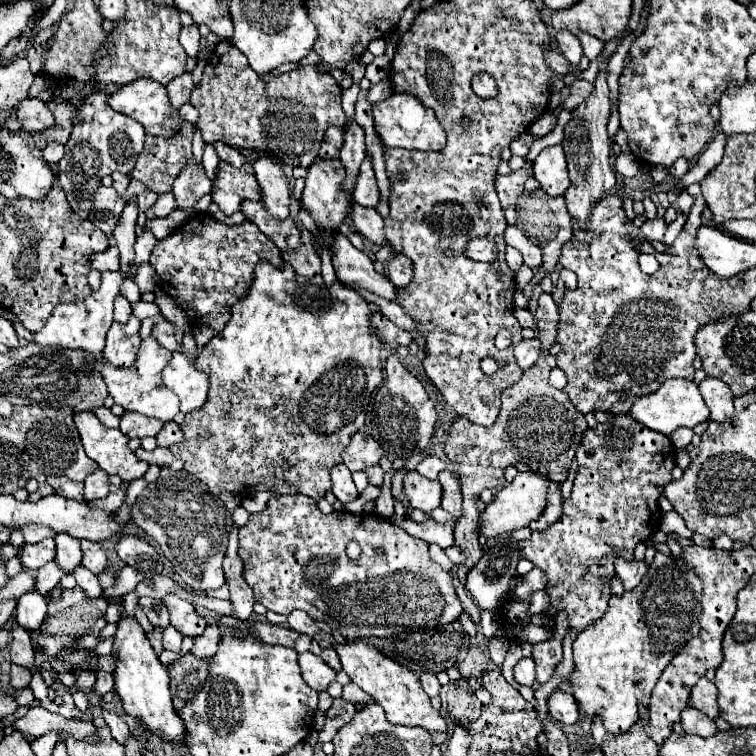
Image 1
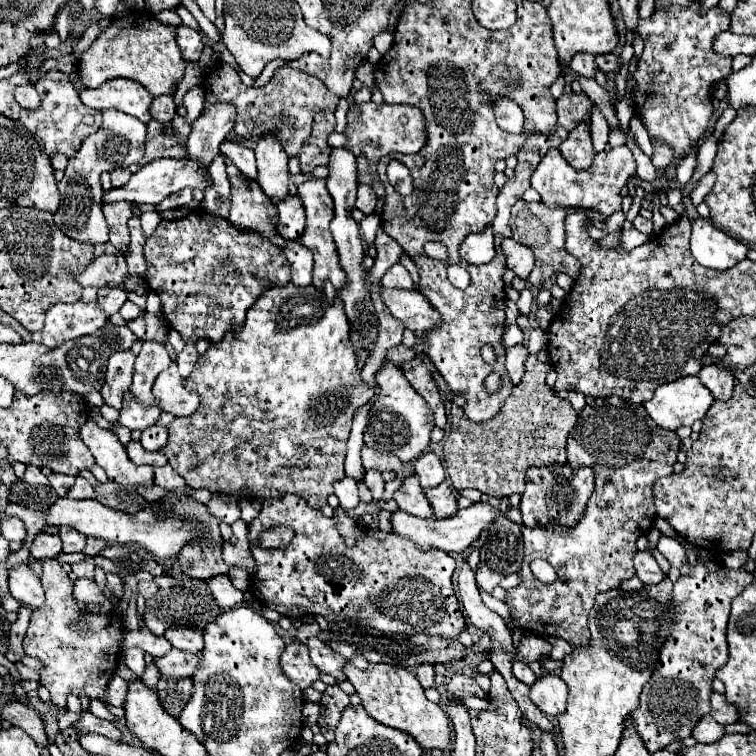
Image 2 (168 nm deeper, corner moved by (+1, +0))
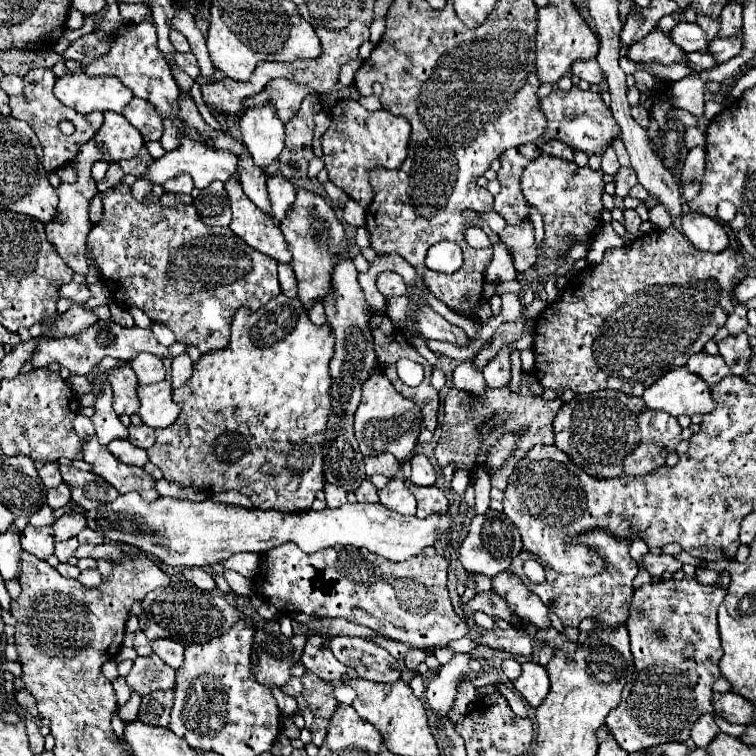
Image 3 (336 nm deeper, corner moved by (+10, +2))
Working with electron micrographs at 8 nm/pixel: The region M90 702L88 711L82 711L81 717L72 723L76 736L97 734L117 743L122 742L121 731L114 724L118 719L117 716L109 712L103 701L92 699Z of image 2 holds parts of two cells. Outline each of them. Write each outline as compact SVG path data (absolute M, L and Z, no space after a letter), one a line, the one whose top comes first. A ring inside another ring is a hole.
M92 699L90 702L88 711L91 711L95 717L112 722L117 721L117 716L109 712L107 705L103 701Z
M82 711L81 717L72 725L75 727L76 736L97 734L117 743L122 742L121 731L115 727L114 722L97 718L91 711Z

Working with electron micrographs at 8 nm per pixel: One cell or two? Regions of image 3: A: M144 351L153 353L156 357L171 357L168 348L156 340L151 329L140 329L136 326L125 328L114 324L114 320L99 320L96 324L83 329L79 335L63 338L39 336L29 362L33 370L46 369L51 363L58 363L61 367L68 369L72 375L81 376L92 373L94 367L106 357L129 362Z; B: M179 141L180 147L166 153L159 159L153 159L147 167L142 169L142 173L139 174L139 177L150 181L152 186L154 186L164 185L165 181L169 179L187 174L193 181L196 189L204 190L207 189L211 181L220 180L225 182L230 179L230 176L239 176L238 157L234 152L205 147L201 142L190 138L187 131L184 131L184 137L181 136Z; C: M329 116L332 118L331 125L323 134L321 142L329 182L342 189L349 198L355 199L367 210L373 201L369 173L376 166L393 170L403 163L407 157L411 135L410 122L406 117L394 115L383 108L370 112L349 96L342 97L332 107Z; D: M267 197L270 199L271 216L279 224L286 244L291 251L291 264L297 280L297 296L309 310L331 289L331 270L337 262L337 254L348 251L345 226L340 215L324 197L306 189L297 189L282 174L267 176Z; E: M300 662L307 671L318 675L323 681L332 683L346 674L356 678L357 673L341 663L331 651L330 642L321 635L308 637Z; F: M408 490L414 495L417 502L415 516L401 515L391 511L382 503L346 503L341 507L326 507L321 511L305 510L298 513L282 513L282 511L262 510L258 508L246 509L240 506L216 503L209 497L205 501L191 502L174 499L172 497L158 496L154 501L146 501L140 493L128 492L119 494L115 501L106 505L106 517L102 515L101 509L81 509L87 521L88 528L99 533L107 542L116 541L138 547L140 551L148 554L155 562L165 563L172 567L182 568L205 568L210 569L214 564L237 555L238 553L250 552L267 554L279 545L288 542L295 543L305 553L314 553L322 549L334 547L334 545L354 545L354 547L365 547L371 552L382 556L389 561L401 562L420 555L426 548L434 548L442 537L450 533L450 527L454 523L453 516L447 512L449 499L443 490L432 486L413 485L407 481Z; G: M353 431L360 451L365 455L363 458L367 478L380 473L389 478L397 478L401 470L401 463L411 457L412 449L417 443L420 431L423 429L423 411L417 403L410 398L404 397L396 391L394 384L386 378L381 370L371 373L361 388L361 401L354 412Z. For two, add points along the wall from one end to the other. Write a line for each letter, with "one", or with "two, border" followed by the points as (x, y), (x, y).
A: one
B: one
C: one
D: two, border (297, 189), (294, 202), (284, 218), (278, 223)
E: one
F: two, border (446, 512), (432, 512), (425, 517), (414, 516)
G: two, border (365, 456), (389, 452), (401, 462)

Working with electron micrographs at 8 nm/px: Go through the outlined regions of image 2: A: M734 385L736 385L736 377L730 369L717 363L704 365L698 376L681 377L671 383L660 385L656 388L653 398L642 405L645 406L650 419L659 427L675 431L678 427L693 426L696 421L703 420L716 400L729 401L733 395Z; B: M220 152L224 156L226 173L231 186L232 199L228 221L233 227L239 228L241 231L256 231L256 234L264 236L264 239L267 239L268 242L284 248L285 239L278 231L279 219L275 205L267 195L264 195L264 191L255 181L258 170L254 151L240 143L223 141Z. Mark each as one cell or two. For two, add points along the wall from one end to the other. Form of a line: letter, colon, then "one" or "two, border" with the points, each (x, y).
A: two, border (698, 376), (700, 382), (712, 394), (715, 400)
B: two, border (224, 156), (239, 169), (254, 181)

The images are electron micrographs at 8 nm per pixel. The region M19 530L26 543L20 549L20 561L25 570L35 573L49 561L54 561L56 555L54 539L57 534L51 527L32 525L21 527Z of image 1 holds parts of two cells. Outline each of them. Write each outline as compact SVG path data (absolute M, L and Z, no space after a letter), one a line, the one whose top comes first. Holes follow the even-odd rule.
M41 525L21 527L19 530L22 532L26 544L35 544L43 539L55 539L57 535L51 527Z
M52 538L43 539L35 544L25 544L20 549L20 561L25 570L35 573L49 561L54 561L56 545Z

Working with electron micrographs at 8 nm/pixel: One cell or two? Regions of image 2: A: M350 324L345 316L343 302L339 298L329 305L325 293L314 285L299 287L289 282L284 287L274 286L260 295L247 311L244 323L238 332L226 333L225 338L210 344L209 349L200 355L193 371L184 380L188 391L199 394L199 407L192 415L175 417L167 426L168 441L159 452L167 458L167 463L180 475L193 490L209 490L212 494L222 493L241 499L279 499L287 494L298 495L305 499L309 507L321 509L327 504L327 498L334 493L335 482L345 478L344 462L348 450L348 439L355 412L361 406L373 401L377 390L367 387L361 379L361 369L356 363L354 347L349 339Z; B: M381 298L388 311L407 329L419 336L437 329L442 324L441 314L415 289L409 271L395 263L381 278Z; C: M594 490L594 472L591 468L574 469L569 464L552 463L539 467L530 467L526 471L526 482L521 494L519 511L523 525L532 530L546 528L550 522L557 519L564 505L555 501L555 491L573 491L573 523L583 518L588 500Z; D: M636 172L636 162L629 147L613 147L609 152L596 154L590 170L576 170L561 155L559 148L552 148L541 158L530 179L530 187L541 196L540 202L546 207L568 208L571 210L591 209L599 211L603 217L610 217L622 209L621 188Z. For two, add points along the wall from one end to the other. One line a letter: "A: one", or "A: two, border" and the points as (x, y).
A: one
B: two, border (382, 287), (409, 290), (414, 288)
C: one
D: one

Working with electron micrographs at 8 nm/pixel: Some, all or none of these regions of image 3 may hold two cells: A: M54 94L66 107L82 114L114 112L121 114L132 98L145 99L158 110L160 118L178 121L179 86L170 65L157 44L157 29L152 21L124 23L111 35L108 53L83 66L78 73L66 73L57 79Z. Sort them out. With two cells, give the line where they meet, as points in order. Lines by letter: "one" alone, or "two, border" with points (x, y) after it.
A: two, border (82, 70), (88, 76), (103, 74), (116, 76), (130, 89), (134, 96)

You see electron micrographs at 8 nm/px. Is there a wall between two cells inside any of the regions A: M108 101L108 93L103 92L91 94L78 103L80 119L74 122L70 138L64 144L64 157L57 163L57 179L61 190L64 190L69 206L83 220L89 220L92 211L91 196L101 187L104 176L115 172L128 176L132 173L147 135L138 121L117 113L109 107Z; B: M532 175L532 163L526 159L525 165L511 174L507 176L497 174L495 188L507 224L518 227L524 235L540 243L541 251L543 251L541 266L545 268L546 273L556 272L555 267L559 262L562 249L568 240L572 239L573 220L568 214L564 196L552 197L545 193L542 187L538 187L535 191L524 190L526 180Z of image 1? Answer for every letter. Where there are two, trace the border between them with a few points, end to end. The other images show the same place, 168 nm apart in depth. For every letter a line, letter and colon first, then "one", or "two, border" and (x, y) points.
A: one
B: two, border (524, 190), (516, 199), (515, 225)

